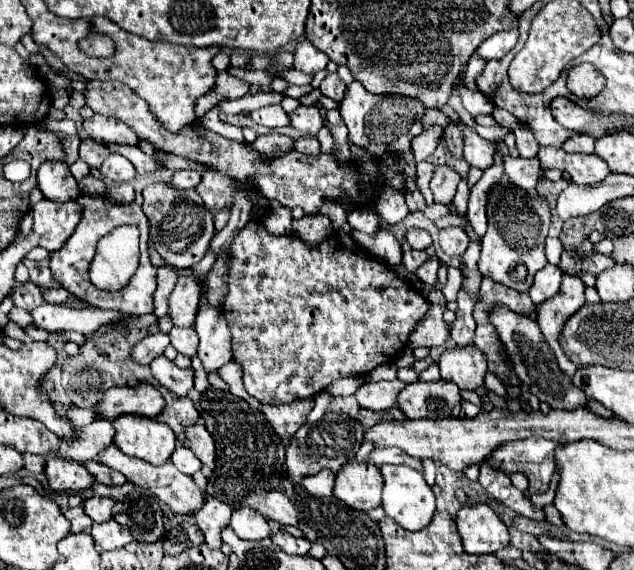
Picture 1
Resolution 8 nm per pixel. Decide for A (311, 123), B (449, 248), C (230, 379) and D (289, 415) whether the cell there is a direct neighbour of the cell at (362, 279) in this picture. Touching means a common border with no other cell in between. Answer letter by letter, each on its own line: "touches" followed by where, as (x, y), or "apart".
A: apart
B: apart
C: touches (243, 383)
D: touches (286, 403)

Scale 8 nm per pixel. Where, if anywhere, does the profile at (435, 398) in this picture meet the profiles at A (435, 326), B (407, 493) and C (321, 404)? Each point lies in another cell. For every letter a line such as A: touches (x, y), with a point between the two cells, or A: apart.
A: apart
B: apart
C: apart

